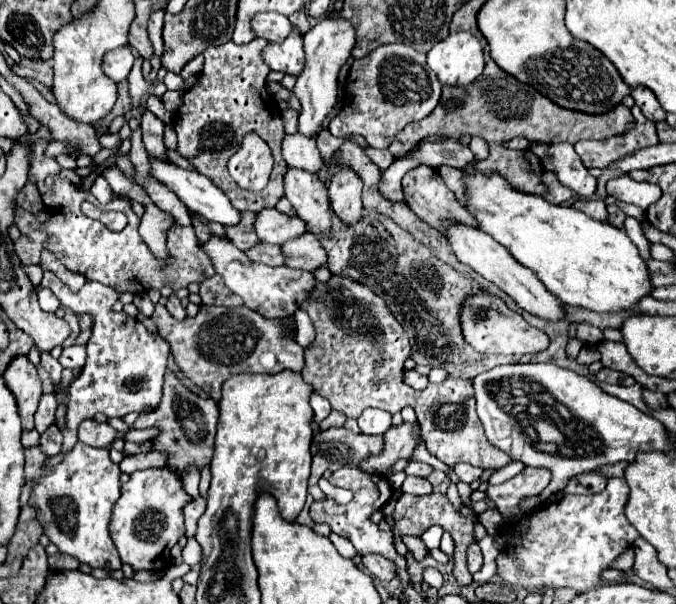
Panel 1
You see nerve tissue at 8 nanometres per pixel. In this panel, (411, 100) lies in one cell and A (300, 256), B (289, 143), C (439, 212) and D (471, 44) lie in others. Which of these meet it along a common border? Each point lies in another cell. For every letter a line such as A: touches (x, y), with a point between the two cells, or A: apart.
A: apart
B: touches (336, 116)
C: apart
D: touches (435, 74)

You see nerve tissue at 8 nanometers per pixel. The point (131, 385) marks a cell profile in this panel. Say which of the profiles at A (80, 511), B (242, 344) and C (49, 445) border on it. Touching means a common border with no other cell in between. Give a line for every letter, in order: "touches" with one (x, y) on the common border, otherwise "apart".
A: touches (62, 460)
B: touches (166, 341)
C: touches (60, 446)

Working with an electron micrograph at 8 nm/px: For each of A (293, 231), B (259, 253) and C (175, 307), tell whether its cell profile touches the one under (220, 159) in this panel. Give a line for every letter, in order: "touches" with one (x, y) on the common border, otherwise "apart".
A: touches (264, 208)
B: apart
C: apart

